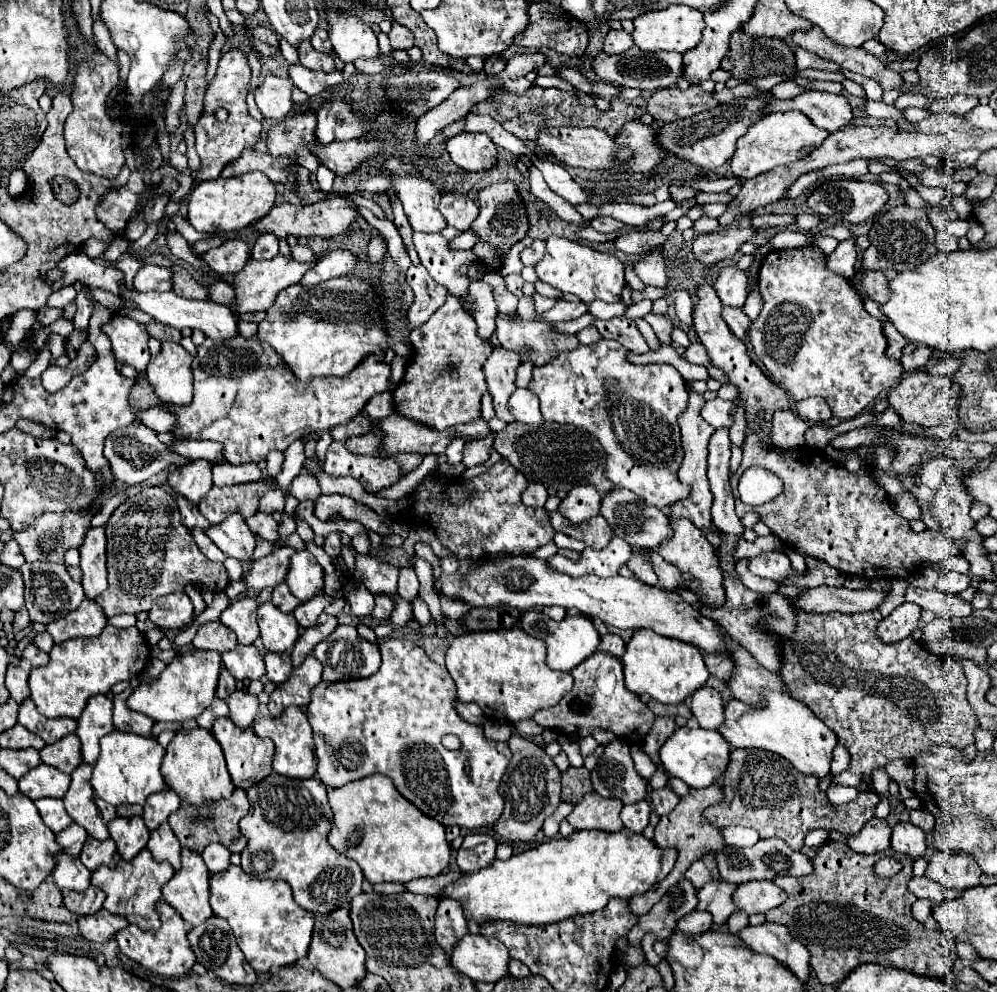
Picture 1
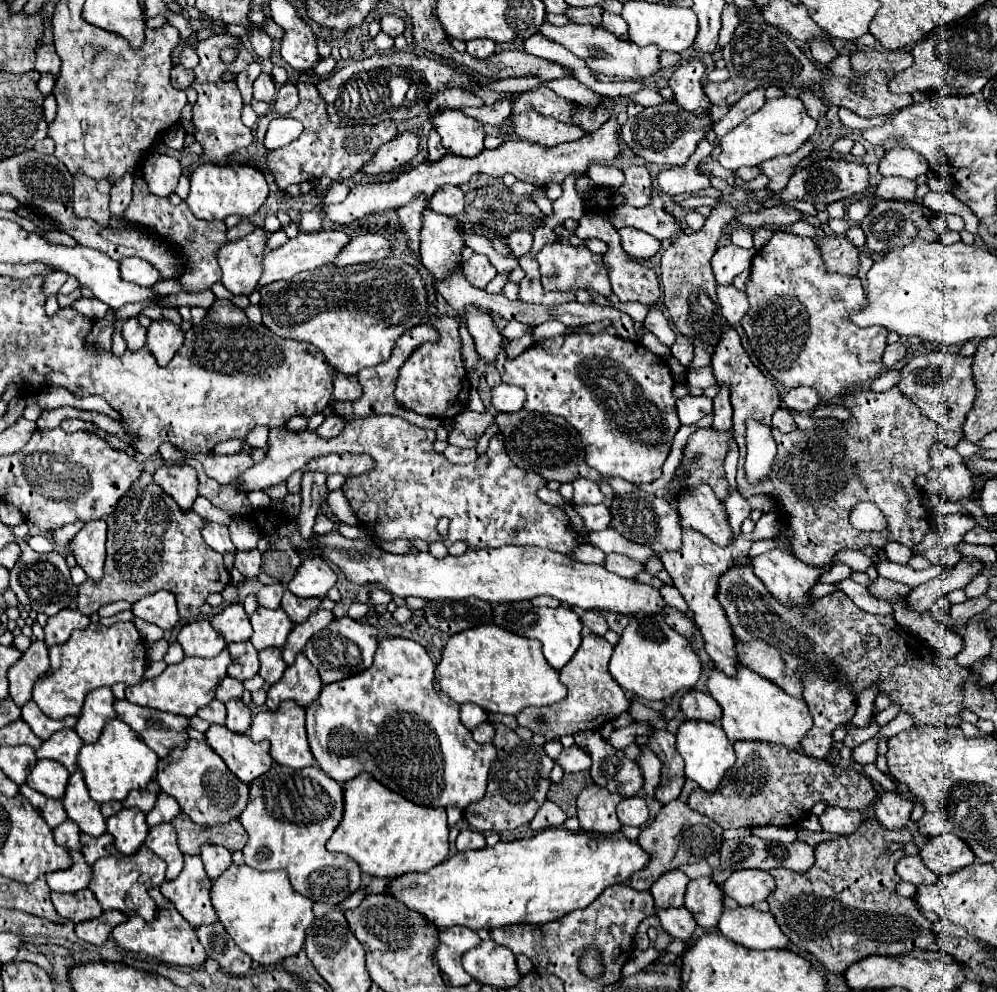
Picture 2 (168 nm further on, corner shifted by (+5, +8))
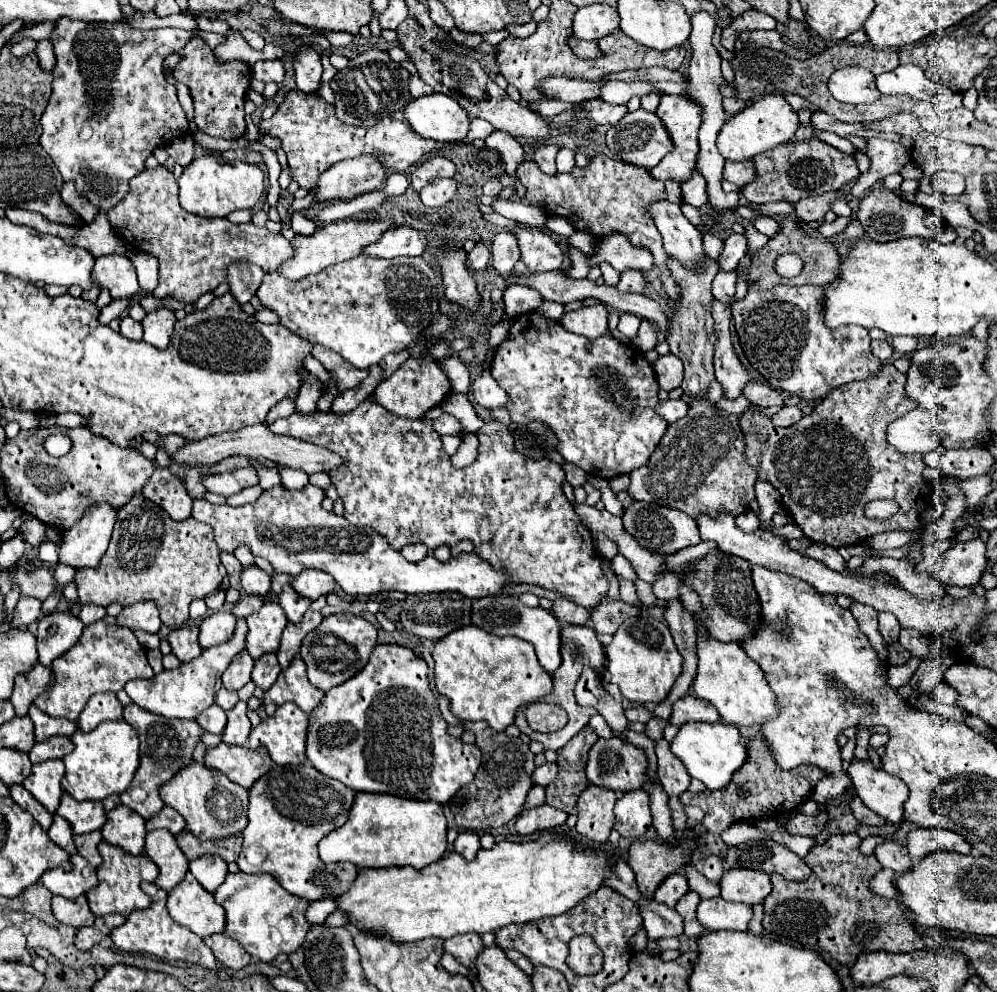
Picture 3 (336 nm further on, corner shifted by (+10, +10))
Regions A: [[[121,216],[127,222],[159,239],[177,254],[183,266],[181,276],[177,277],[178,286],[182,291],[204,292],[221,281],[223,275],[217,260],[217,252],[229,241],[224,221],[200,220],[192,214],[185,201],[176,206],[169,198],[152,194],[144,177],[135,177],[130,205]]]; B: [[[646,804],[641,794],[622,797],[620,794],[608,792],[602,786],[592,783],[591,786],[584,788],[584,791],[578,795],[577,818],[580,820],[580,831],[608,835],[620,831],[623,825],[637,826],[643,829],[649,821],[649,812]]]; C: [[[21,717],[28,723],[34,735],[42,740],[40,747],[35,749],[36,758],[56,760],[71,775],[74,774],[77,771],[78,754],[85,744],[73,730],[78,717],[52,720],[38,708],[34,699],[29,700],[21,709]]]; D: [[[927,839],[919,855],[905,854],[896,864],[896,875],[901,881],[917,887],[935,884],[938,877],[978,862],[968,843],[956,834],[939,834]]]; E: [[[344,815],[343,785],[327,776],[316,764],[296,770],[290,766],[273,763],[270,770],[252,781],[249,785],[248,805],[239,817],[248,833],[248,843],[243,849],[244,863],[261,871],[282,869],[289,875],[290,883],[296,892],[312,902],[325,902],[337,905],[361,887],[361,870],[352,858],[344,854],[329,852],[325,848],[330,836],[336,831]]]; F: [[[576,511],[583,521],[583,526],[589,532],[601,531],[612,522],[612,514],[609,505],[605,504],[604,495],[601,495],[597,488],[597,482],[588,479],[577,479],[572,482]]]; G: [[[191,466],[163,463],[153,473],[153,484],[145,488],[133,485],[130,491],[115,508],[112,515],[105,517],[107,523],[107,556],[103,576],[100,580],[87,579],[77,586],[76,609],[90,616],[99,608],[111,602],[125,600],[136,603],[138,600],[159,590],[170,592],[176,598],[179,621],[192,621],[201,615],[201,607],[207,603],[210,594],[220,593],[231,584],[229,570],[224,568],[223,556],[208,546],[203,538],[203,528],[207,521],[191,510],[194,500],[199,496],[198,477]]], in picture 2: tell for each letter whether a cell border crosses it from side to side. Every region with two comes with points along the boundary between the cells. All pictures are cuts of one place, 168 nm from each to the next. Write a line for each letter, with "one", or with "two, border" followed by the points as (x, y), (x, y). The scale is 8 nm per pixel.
A: one
B: two, border (623, 797), (615, 808), (617, 819), (622, 825)
C: two, border (72, 729), (65, 727), (52, 733), (42, 741)
D: two, border (919, 854), (923, 863), (939, 876)
E: one
F: two, border (604, 503), (577, 504), (575, 506)
G: two, border (154, 483), (183, 510), (190, 510)

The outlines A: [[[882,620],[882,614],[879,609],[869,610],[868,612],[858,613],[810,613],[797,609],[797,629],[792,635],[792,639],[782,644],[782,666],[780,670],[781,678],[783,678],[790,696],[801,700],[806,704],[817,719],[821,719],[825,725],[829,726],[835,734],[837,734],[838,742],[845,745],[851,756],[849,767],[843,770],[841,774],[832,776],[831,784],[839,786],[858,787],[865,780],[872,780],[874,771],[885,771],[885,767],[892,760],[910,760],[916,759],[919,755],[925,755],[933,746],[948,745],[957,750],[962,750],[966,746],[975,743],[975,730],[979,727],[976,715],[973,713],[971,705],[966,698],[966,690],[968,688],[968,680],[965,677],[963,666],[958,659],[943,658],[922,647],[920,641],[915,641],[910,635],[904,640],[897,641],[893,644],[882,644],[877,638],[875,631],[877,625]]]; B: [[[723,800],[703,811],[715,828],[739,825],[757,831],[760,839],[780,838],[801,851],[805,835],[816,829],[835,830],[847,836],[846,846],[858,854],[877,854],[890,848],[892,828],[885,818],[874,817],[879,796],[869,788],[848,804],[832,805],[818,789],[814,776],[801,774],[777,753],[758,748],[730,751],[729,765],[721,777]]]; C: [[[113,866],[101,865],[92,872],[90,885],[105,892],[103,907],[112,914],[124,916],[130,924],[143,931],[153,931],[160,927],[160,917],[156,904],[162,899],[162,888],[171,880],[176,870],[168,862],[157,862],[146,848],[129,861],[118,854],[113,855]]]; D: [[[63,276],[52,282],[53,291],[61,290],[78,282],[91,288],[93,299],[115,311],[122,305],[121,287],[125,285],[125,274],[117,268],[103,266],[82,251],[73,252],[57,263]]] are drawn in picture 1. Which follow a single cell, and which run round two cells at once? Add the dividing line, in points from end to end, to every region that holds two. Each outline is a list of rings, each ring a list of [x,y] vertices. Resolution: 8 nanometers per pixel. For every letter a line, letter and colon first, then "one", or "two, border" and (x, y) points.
A: one
B: two, border (874, 817), (871, 817), (857, 833), (847, 838)
C: one
D: two, border (91, 288), (99, 287), (119, 296)

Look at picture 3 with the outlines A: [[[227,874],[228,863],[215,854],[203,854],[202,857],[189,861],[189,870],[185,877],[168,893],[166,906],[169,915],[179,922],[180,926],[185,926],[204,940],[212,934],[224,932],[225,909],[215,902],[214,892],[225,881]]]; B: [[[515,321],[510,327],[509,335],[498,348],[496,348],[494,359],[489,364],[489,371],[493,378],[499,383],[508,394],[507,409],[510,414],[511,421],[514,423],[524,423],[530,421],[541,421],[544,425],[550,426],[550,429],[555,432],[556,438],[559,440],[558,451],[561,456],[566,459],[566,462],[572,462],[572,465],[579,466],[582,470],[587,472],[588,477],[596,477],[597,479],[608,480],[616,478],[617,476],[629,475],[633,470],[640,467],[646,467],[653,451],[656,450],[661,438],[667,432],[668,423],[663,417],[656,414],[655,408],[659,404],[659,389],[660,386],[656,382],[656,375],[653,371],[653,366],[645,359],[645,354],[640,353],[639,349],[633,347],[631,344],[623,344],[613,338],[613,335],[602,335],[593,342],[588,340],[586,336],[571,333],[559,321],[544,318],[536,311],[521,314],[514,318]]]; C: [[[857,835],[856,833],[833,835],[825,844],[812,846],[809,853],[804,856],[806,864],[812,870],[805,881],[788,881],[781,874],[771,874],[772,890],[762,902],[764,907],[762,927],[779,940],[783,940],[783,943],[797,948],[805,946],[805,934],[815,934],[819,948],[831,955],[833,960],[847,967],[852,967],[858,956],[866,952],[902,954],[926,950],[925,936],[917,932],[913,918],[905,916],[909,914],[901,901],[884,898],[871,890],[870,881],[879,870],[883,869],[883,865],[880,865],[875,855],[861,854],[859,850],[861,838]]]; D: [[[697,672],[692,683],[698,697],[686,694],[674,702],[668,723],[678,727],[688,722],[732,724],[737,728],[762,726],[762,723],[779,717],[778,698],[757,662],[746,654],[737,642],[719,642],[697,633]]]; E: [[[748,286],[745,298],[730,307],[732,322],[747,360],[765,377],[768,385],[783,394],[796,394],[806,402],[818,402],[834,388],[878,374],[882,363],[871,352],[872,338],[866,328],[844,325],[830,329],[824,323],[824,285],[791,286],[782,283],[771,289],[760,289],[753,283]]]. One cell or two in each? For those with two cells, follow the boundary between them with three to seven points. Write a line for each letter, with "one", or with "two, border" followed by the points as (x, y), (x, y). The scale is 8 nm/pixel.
A: two, border (187, 871), (205, 889), (213, 893)
B: one
C: one
D: two, border (697, 697), (708, 701), (714, 707), (720, 721)
E: one

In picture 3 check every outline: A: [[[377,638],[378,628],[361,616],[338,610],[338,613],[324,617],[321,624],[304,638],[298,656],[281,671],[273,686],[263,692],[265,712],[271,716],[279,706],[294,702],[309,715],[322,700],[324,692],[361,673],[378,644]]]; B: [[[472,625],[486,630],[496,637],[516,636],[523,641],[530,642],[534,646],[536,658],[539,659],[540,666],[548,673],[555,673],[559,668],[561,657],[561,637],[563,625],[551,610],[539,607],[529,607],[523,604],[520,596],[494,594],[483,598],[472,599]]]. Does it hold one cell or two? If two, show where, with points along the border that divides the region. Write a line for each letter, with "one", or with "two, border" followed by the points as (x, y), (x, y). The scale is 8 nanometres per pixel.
A: two, border (298, 654), (305, 664), (305, 673), (308, 679), (323, 692)
B: one

